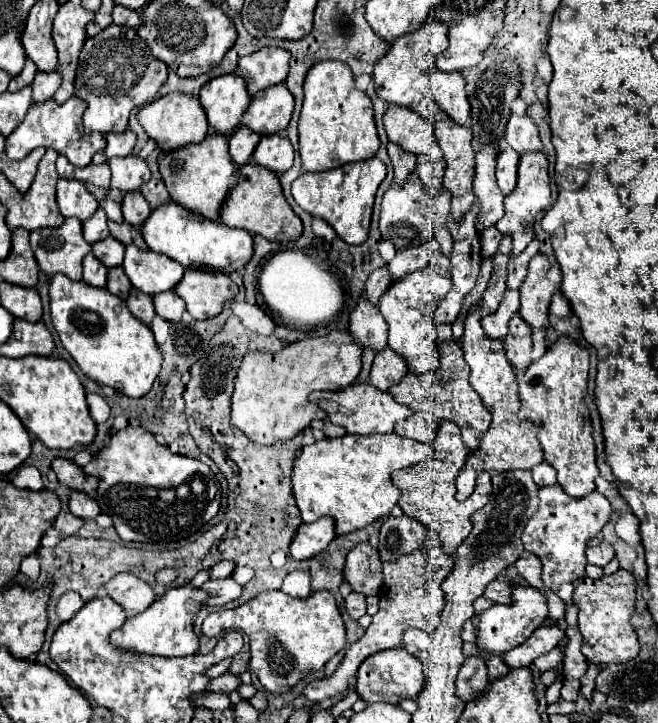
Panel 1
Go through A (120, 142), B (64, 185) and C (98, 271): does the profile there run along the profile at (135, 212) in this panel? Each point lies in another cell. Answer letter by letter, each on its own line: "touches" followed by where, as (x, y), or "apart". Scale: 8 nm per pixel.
A: apart
B: apart
C: apart

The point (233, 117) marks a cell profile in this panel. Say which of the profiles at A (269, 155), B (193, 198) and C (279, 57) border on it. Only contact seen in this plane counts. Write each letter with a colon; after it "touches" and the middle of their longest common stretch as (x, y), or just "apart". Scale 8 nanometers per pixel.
A: apart
B: touches (219, 133)
C: touches (245, 83)

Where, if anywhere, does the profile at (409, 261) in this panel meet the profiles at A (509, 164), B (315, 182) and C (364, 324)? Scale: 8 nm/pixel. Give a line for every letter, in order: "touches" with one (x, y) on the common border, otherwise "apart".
A: apart
B: apart
C: apart

